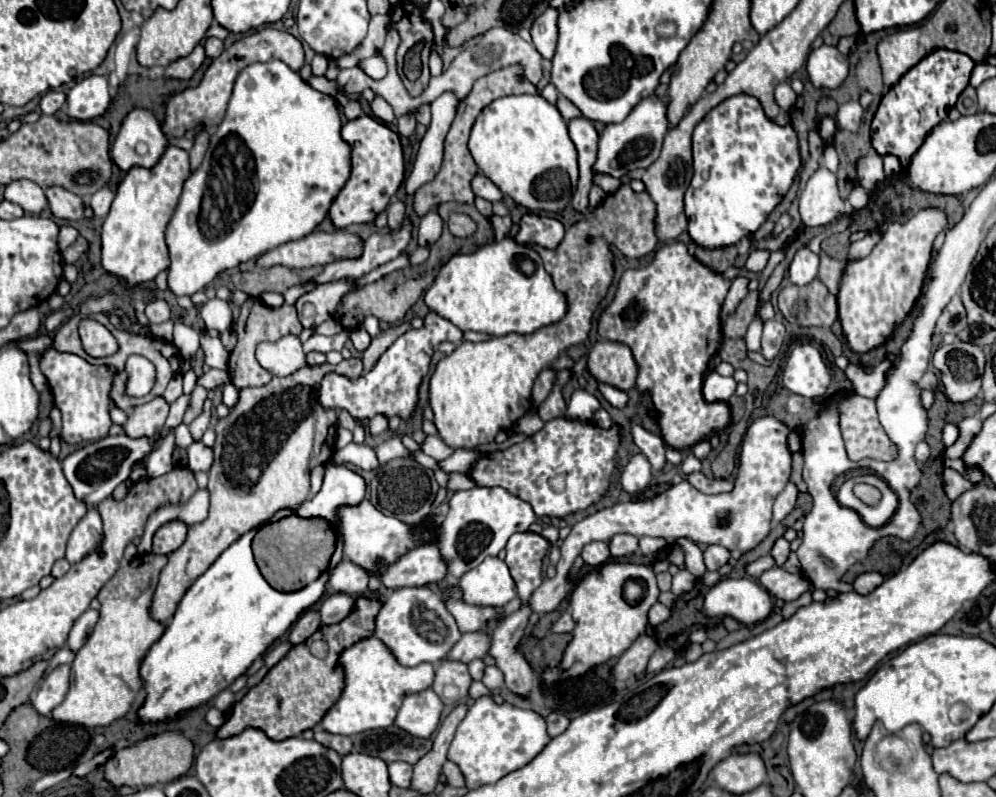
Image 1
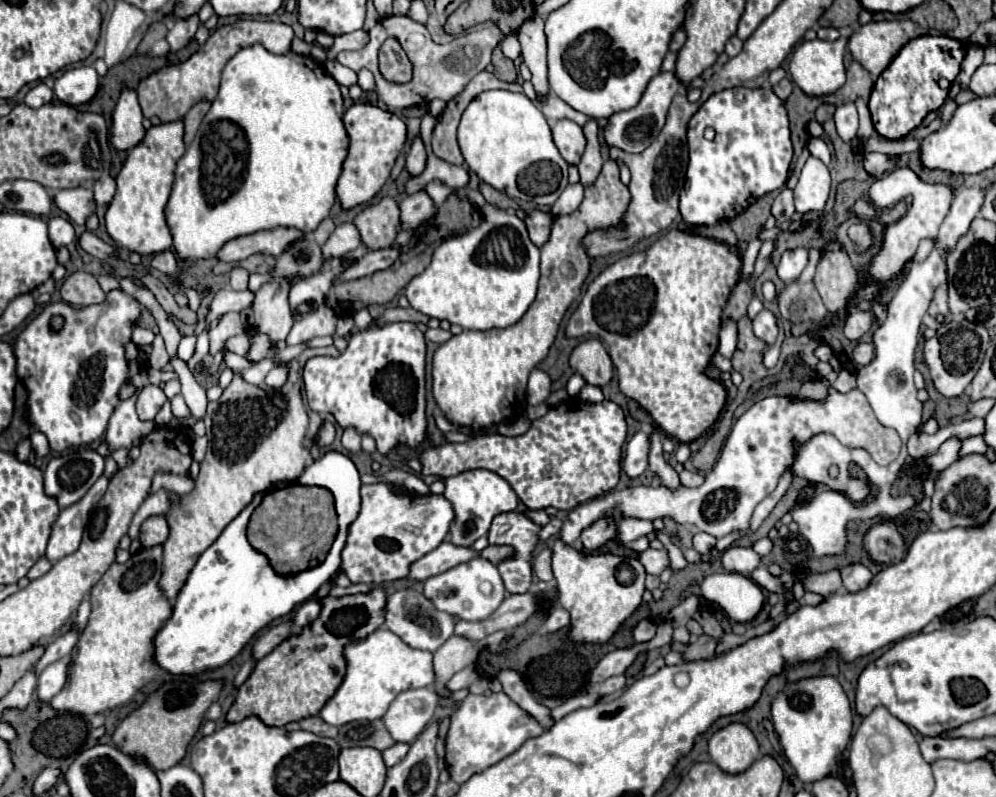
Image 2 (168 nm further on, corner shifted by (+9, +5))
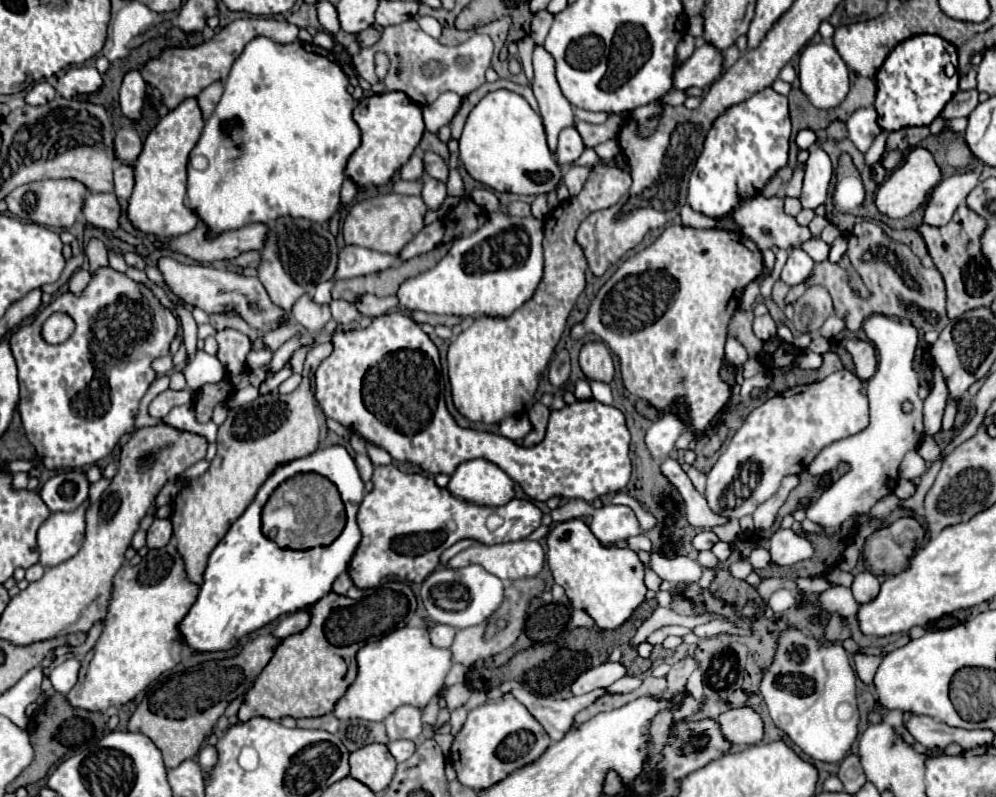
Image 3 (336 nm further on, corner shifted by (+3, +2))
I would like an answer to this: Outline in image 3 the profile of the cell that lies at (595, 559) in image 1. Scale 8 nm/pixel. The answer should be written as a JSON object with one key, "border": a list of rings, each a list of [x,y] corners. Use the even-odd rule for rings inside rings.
{"border":[[[603,505],[595,509],[591,519],[591,531],[601,543],[617,543],[631,535],[639,535],[641,527],[631,507],[625,505]]]}

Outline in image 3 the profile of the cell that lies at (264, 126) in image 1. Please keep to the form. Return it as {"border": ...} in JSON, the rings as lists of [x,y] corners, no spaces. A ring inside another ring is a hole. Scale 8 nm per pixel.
{"border":[[[255,37],[245,49],[243,53],[235,59],[227,81],[225,81],[225,91],[221,101],[217,103],[215,113],[205,121],[205,129],[203,135],[199,139],[199,143],[193,149],[193,155],[205,155],[209,165],[203,171],[195,171],[189,169],[189,183],[187,183],[187,205],[191,209],[195,209],[195,213],[199,213],[199,219],[205,225],[211,225],[211,233],[223,233],[223,229],[239,229],[251,221],[275,221],[275,217],[283,217],[283,215],[291,215],[291,217],[307,217],[309,221],[327,221],[333,217],[333,213],[337,211],[339,205],[339,191],[341,191],[341,183],[345,179],[345,165],[347,159],[351,157],[351,153],[359,147],[359,127],[353,121],[351,113],[355,107],[353,97],[347,91],[349,85],[349,77],[343,73],[337,57],[333,51],[327,51],[323,47],[317,47],[313,43],[303,43],[303,41],[293,41],[293,43],[275,43],[269,37]]]}

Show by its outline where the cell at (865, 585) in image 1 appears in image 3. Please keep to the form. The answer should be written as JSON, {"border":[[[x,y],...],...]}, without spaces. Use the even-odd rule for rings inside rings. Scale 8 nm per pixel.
{"border":[[[863,571],[863,573],[857,573],[855,575],[855,581],[853,581],[853,597],[859,605],[863,603],[869,603],[873,601],[877,595],[879,595],[879,581],[873,573],[869,571]]]}

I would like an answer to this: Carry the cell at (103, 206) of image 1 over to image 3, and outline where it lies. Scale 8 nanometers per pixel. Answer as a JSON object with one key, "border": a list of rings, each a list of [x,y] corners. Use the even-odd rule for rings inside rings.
{"border":[[[117,165],[115,169],[115,195],[119,199],[129,199],[135,185],[133,165]]]}

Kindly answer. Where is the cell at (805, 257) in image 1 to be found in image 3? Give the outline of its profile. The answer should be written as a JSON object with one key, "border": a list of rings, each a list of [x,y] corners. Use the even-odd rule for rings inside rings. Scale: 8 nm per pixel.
{"border":[[[793,249],[789,253],[789,259],[787,259],[785,267],[783,267],[781,281],[785,281],[787,285],[799,285],[807,279],[813,265],[815,265],[815,261],[803,249]]]}

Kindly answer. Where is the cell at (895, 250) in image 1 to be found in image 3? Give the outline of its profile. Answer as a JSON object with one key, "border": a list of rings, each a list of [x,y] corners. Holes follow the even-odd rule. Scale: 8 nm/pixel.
{"border":[[[977,171],[957,173],[953,177],[945,177],[931,193],[929,203],[925,207],[923,223],[929,225],[947,225],[955,213],[955,209],[965,201],[967,193],[979,183]]]}

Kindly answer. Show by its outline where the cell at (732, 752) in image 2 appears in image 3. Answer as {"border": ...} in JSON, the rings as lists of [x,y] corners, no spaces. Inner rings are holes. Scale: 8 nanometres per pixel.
{"border":[[[753,707],[727,709],[719,715],[719,723],[733,745],[753,745],[763,737],[763,721]]]}

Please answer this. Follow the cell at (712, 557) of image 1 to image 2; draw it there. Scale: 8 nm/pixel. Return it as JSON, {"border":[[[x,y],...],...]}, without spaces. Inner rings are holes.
{"border":[[[697,532],[695,536],[693,536],[693,548],[703,556],[703,558],[707,558],[709,556],[709,552],[715,548],[715,538],[711,536],[711,534],[705,534],[705,532]]]}

